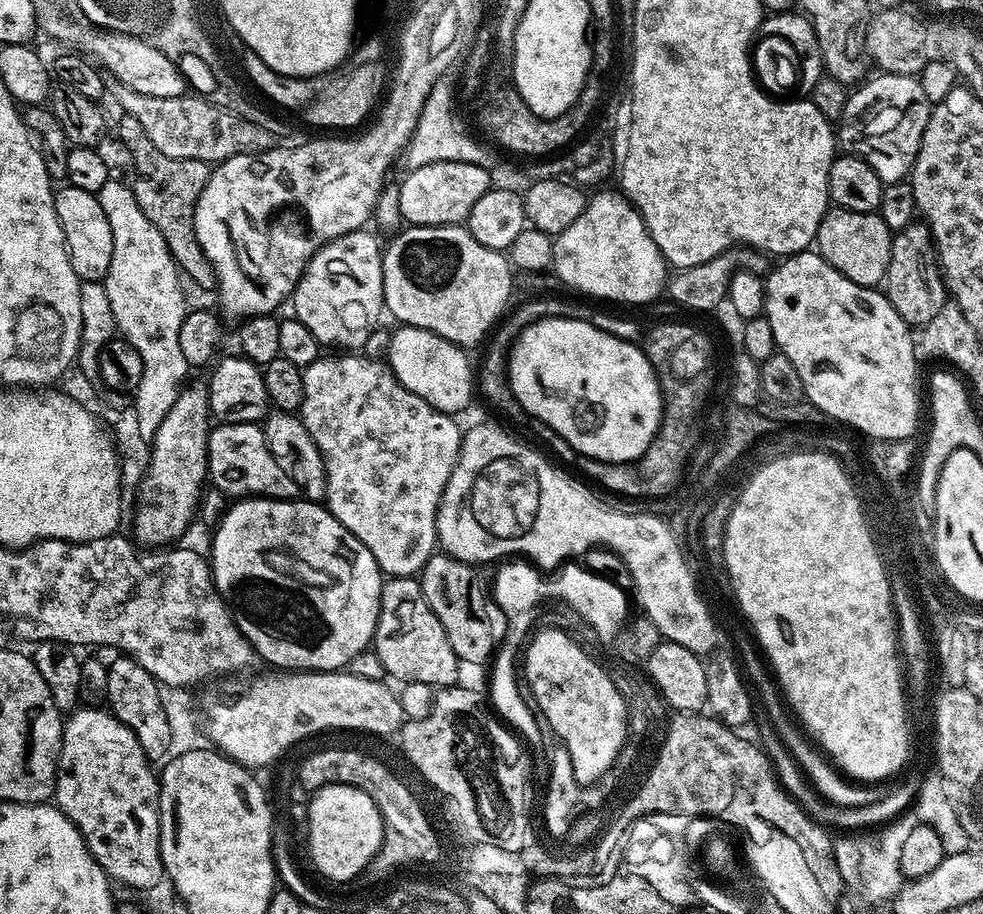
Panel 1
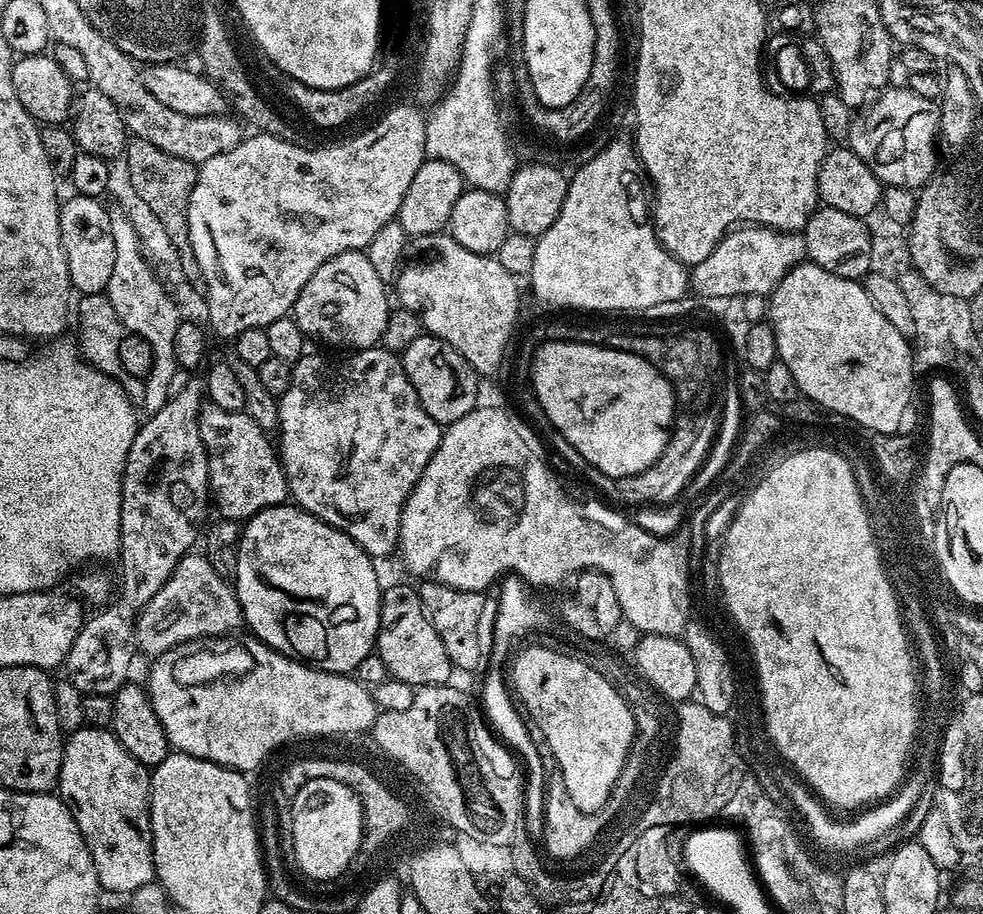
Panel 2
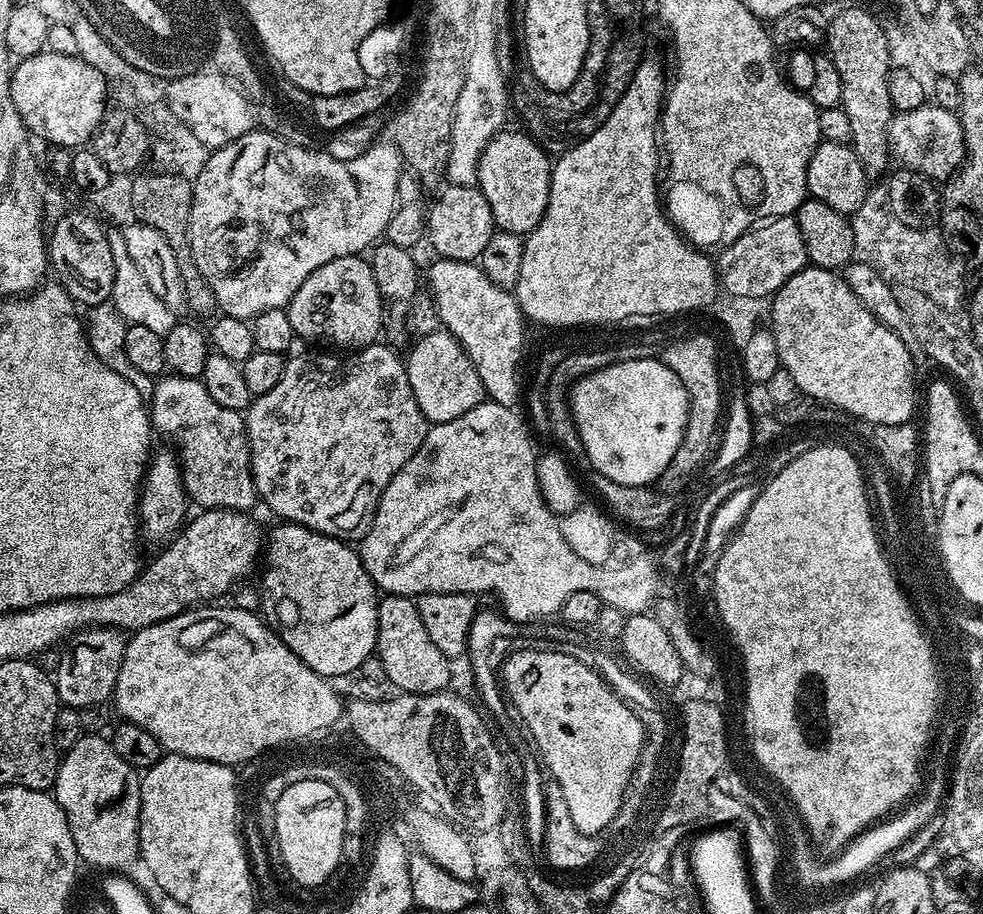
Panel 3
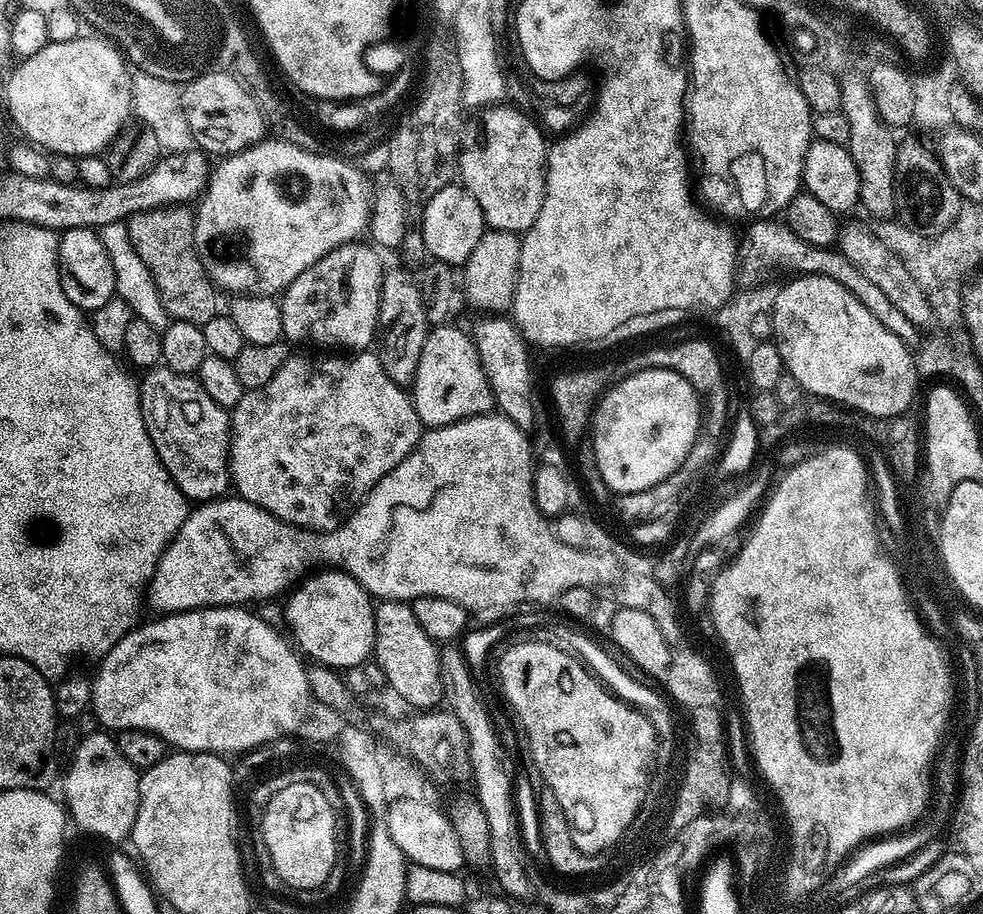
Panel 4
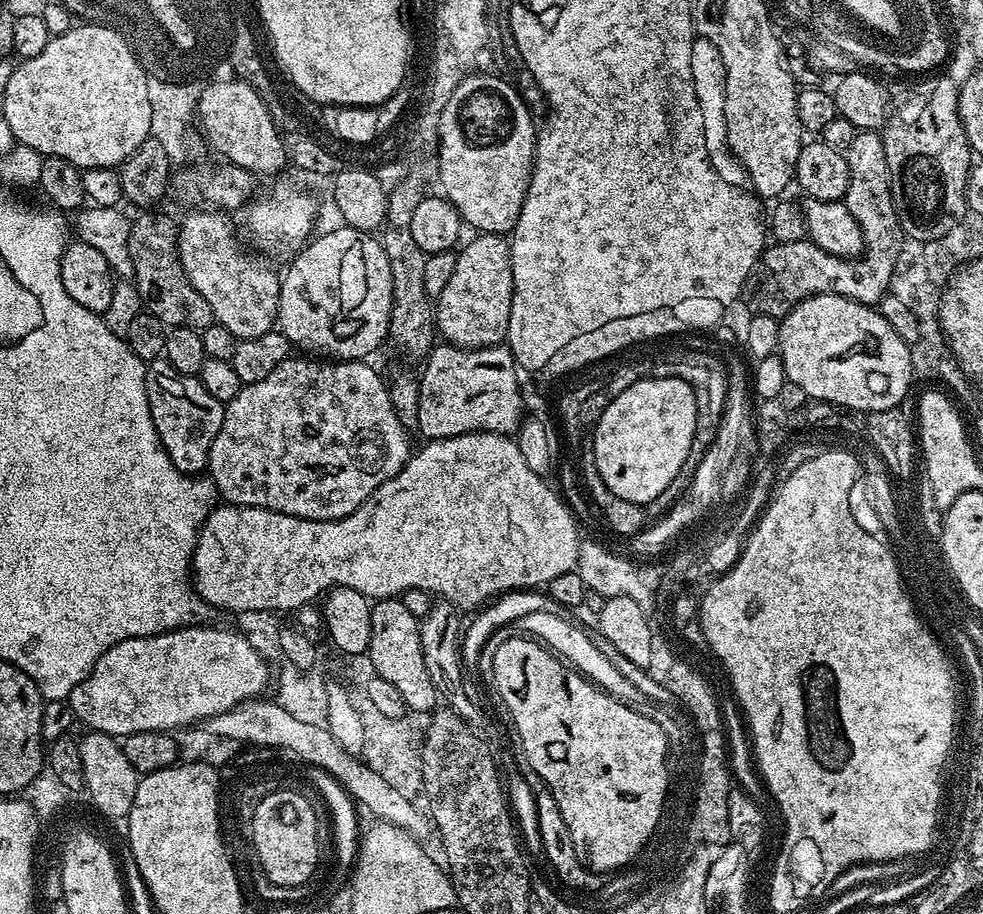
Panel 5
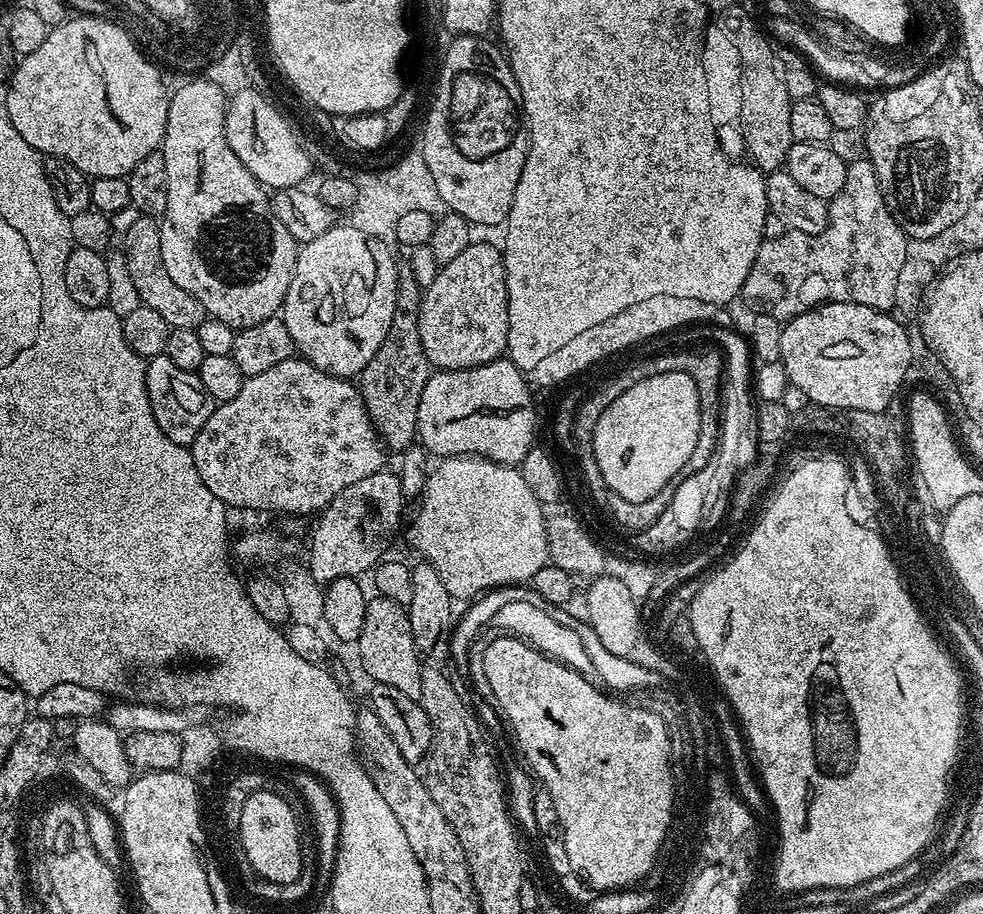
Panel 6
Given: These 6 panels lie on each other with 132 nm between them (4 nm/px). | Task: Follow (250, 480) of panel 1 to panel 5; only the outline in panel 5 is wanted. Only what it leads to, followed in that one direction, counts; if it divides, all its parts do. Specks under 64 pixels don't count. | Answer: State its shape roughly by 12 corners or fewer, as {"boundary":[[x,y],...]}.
{"boundary":[[148,364],[154,430],[180,472],[203,473],[225,405],[199,376]]}

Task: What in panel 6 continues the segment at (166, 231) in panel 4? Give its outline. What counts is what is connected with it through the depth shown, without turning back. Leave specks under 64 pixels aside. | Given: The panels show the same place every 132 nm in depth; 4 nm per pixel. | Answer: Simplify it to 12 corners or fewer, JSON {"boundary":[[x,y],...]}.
{"boundary":[[141,215],[122,236],[140,303],[169,328],[204,307],[162,266],[160,225]]}

